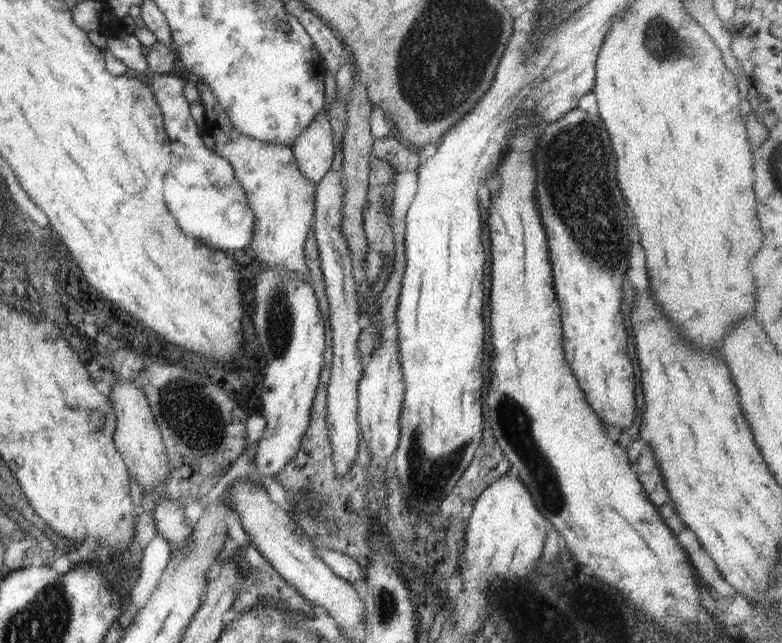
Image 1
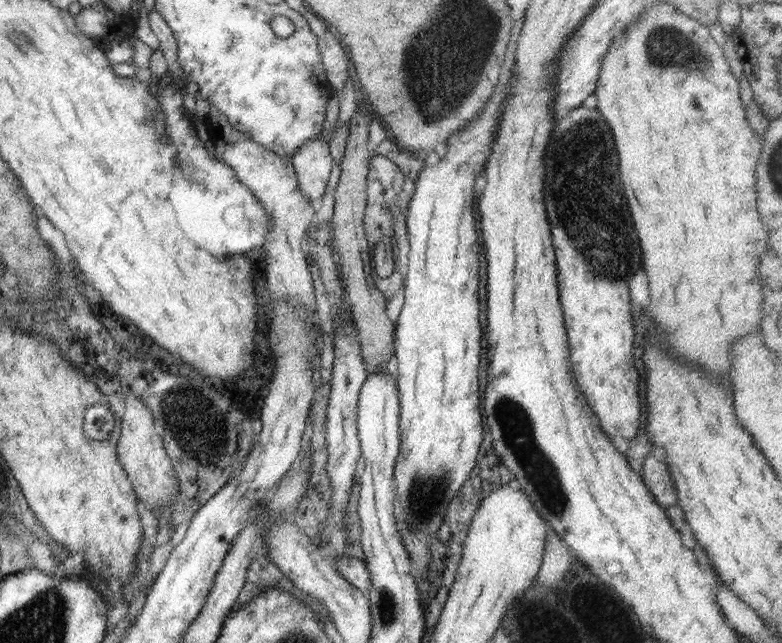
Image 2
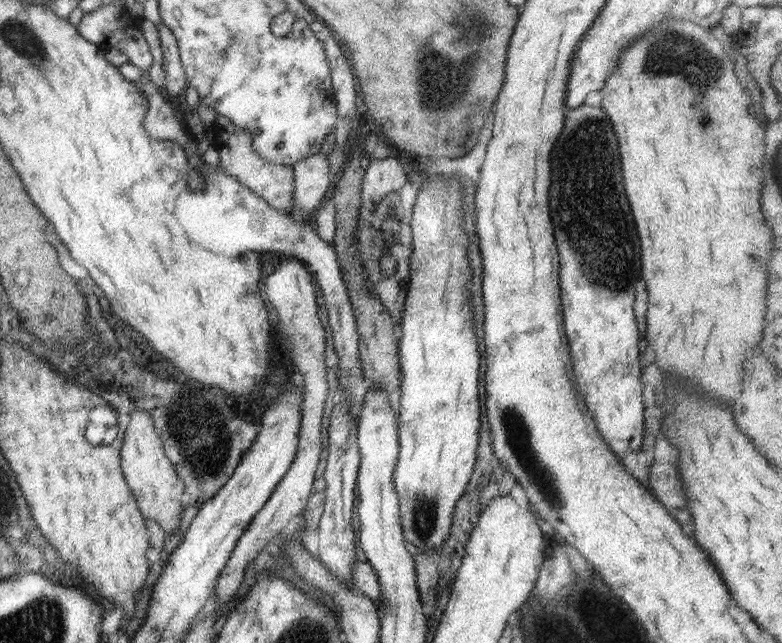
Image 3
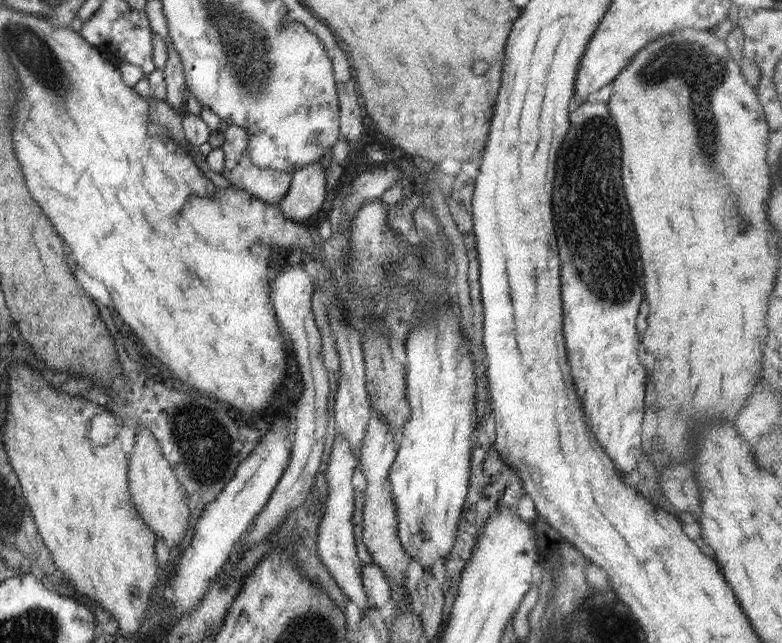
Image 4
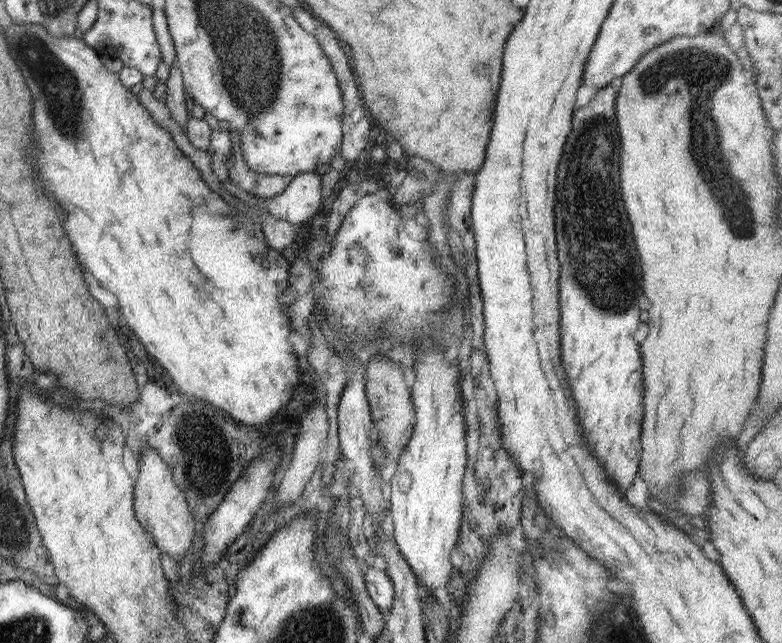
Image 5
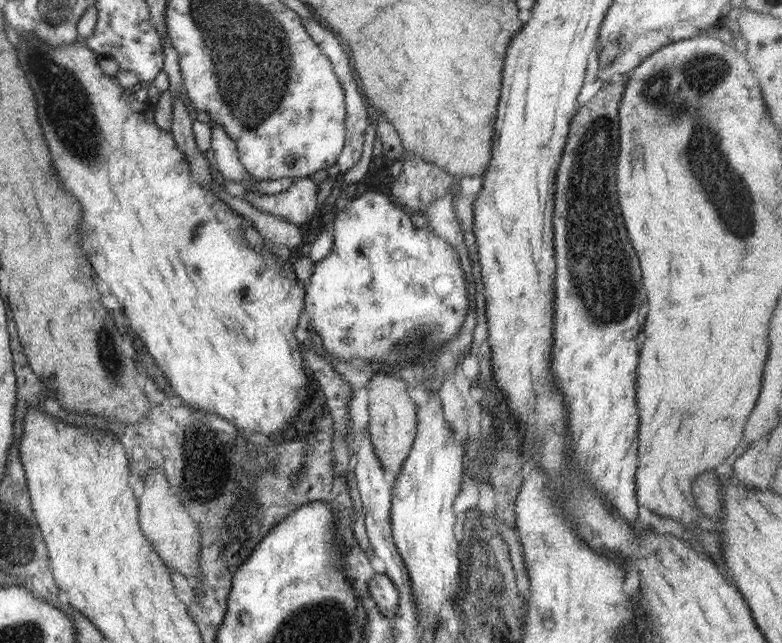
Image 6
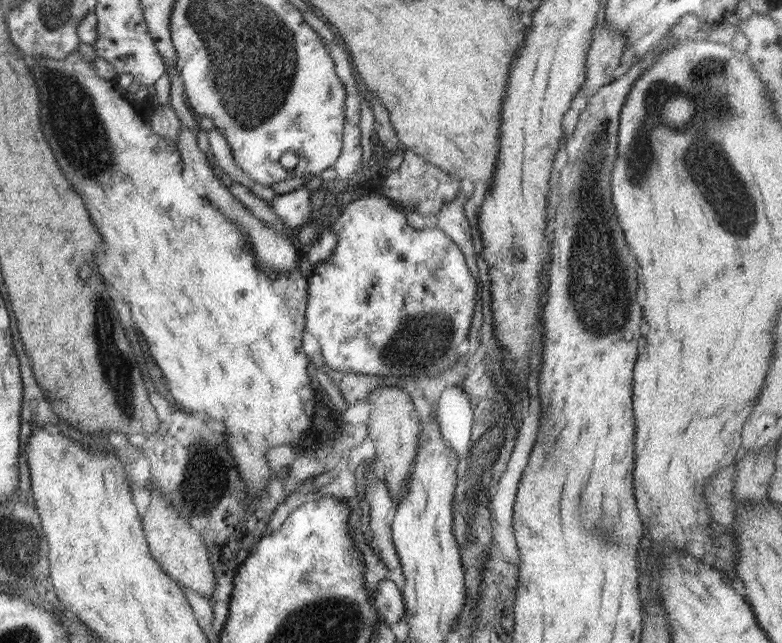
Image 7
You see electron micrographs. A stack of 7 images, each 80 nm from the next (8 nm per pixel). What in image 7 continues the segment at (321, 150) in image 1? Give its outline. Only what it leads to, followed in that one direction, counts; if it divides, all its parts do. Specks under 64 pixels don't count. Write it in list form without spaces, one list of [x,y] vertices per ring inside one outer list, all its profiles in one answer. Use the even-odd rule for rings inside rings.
[[[304,185],[293,192],[280,194],[272,200],[268,200],[268,205],[276,216],[282,218],[285,227],[292,229],[302,227],[311,221],[313,211],[311,191]]]

